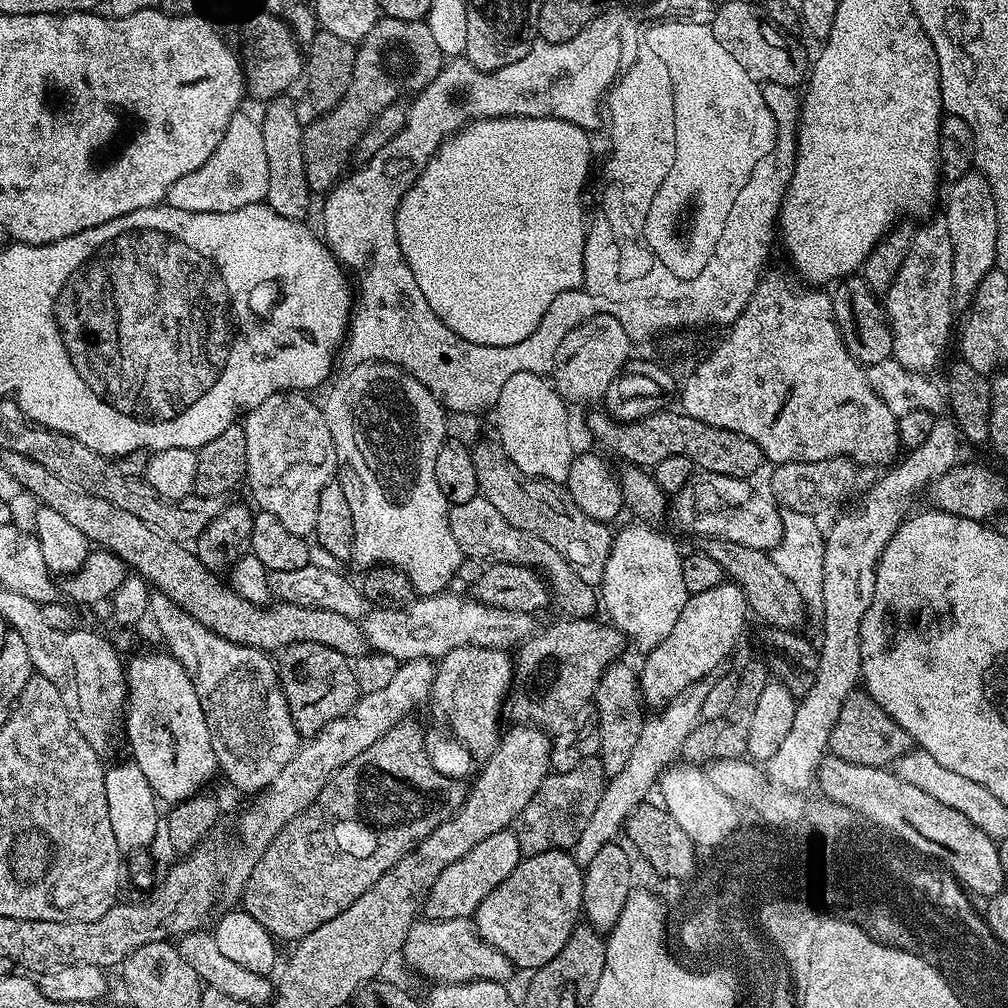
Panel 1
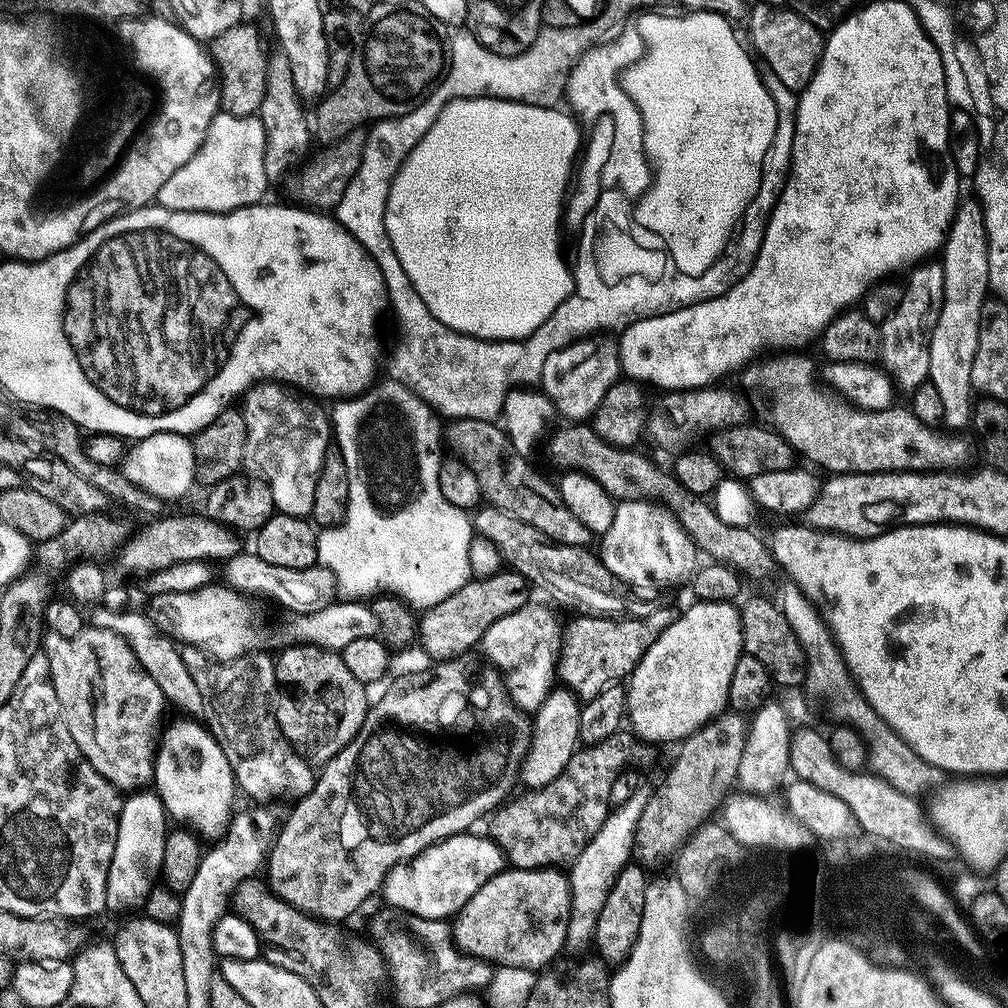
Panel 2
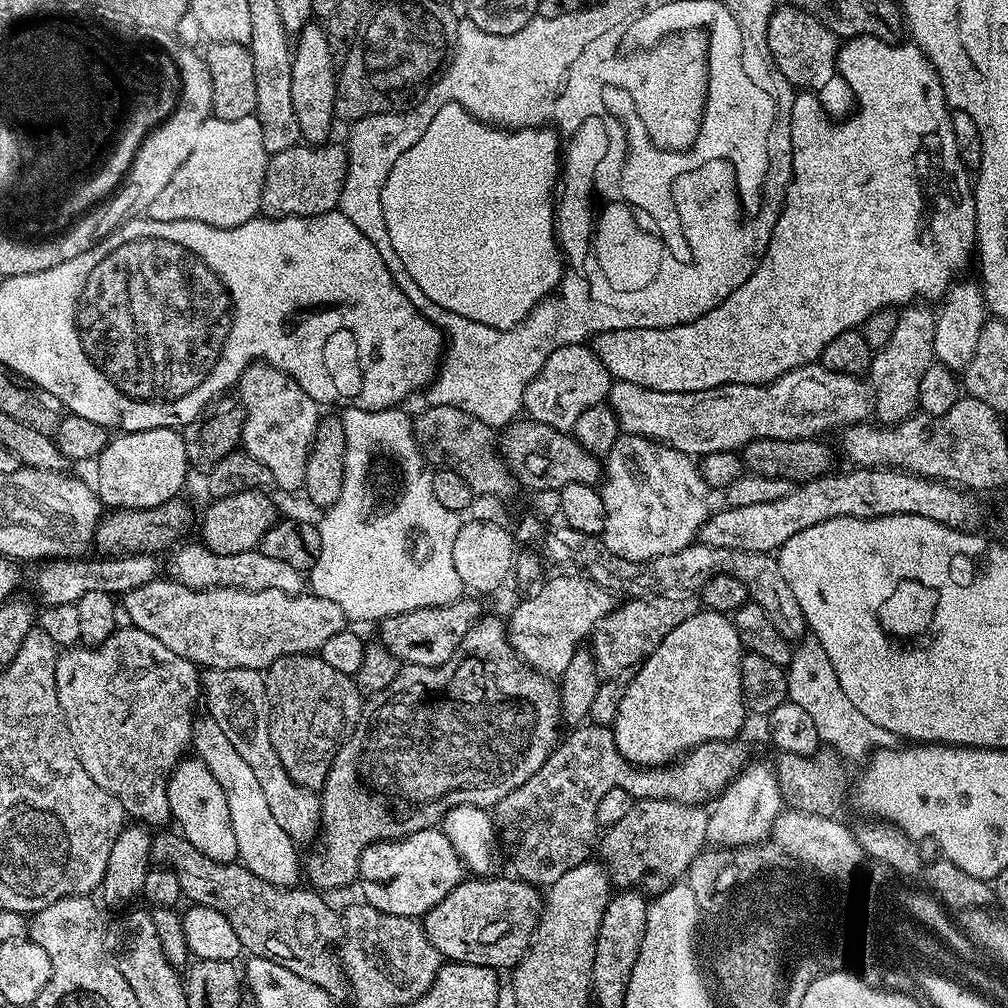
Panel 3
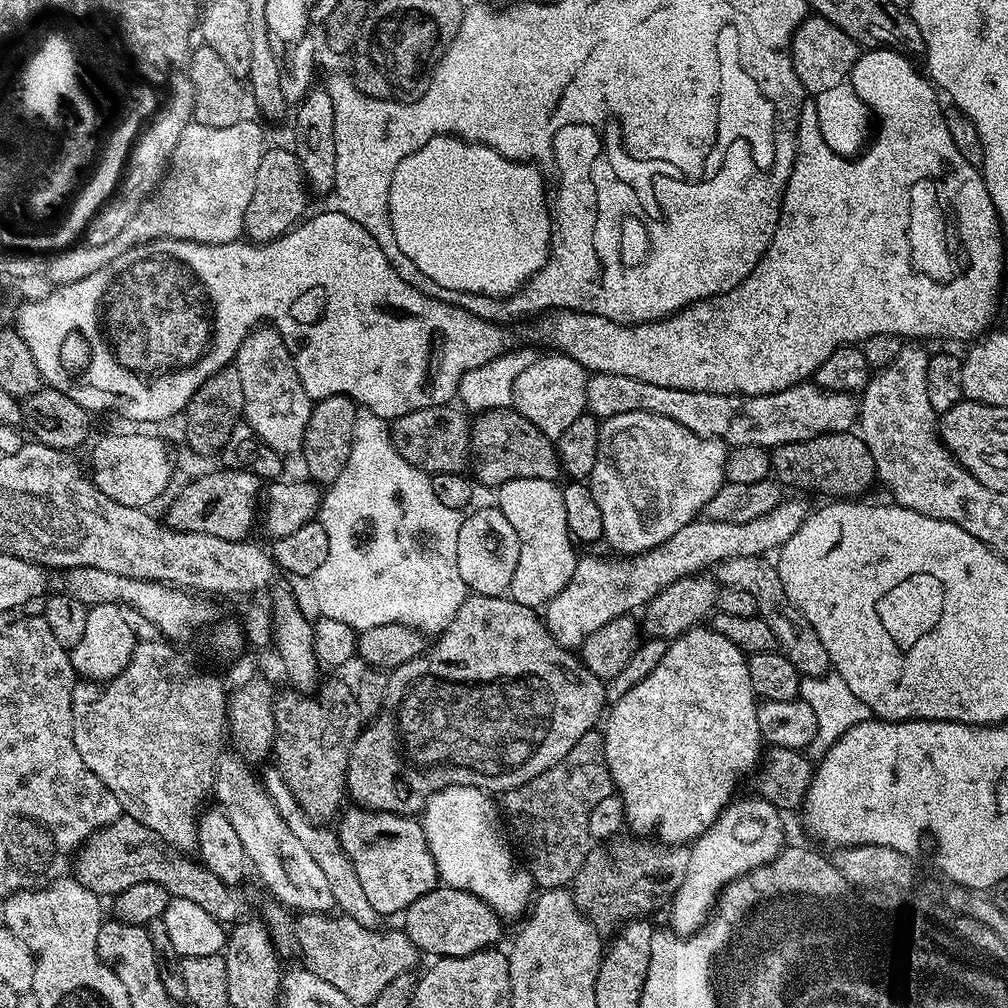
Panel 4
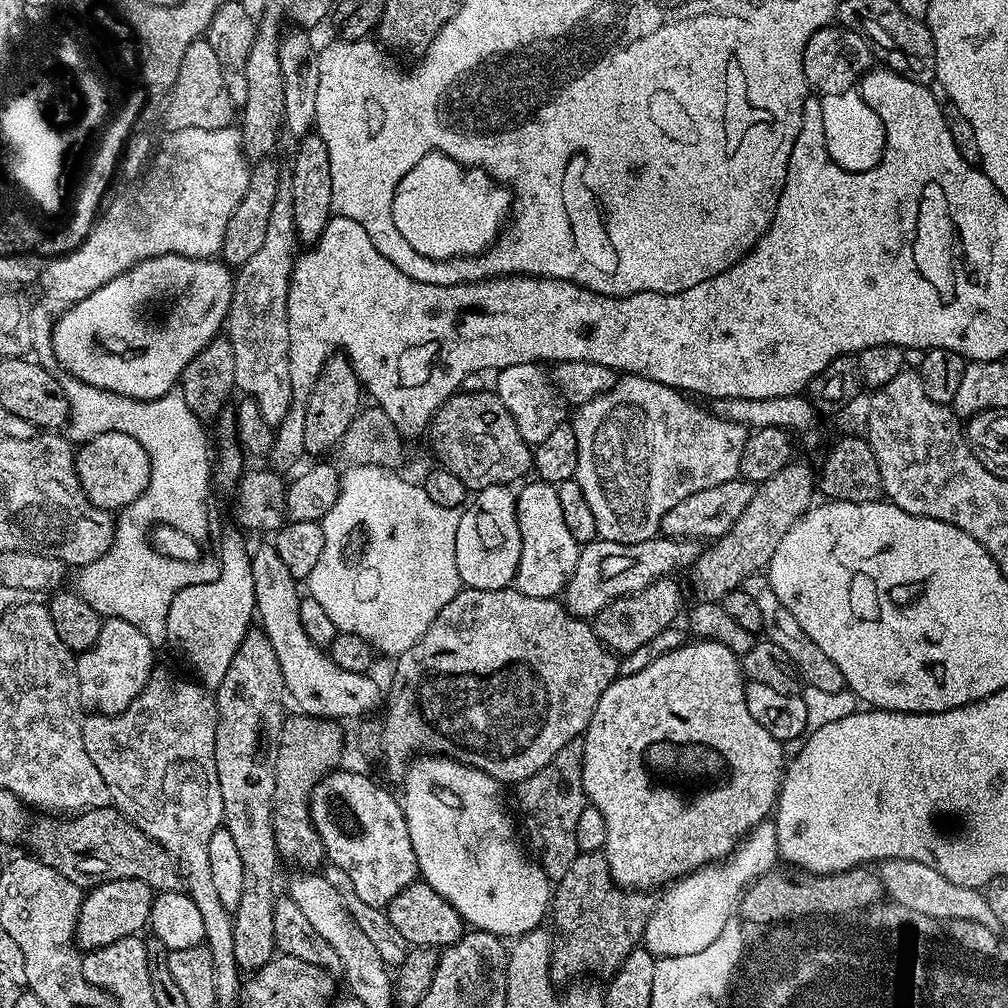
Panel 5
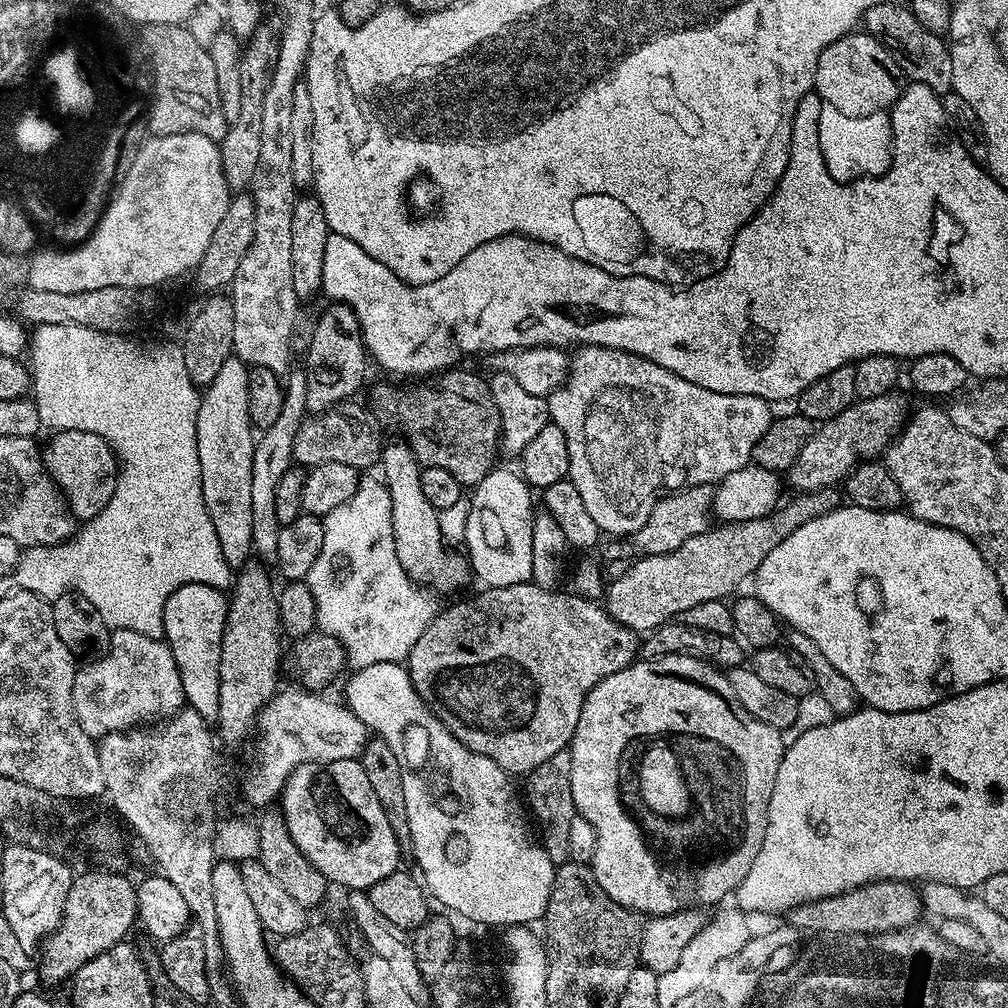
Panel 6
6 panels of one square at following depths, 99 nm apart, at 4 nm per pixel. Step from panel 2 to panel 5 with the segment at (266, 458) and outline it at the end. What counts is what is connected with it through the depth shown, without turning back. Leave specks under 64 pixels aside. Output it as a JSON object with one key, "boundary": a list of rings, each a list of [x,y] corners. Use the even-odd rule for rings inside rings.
{"boundary":[[[282,190],[276,196],[274,210],[270,210],[270,226],[266,226],[266,238],[262,241],[262,246],[258,249],[258,254],[254,254],[254,258],[250,258],[250,262],[243,264],[235,273],[232,305],[228,311],[228,319],[226,321],[226,339],[232,343],[232,349],[234,350],[234,378],[236,379],[236,388],[239,391],[244,391],[256,403],[255,411],[261,419],[273,426],[277,426],[282,422],[291,404],[289,359],[287,358],[287,351],[290,347],[290,338],[288,337],[288,288],[292,284],[292,267],[296,264],[297,255],[298,241],[296,239],[296,227],[294,226],[294,206],[292,205],[290,194],[286,190]]]}

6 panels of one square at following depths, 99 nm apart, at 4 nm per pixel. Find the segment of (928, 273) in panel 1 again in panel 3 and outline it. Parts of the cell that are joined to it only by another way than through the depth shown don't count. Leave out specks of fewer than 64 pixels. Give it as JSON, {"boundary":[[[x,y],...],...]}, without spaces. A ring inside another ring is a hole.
{"boundary":[[[901,307],[898,326],[894,326],[890,342],[873,355],[870,383],[872,395],[876,397],[874,416],[881,425],[898,424],[917,411],[918,385],[922,383],[922,374],[926,374],[928,367],[934,363],[932,343],[936,329],[936,312],[928,308],[931,307]]]}

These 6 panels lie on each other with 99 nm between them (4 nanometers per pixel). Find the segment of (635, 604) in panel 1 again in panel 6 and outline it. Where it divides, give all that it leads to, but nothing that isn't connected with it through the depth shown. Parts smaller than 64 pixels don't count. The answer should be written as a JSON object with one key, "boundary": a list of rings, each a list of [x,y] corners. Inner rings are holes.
{"boundary":[[[585,344],[577,347],[570,356],[570,375],[562,388],[557,388],[547,397],[548,414],[551,423],[566,434],[566,450],[570,450],[570,466],[568,476],[578,486],[578,494],[582,494],[582,503],[586,505],[586,511],[590,513],[590,518],[598,522],[601,533],[612,536],[631,537],[641,524],[650,518],[650,510],[660,501],[662,494],[678,492],[682,488],[693,488],[699,484],[715,485],[721,480],[725,480],[734,470],[742,470],[752,459],[754,446],[758,446],[758,438],[766,434],[766,430],[773,422],[773,405],[769,401],[757,396],[739,396],[738,394],[714,394],[702,386],[694,386],[694,382],[686,382],[678,378],[670,370],[658,366],[641,356],[635,356],[633,352],[623,352],[613,348],[599,348],[593,344]]]}

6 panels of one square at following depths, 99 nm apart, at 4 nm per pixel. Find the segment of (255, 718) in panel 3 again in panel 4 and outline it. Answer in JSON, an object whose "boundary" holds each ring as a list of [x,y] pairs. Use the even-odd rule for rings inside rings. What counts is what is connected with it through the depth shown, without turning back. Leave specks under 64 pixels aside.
{"boundary":[[[268,766],[264,776],[262,774],[262,785],[268,791],[268,796],[274,802],[278,814],[282,814],[286,826],[290,826],[290,831],[300,839],[302,846],[306,846],[306,851],[310,853],[310,858],[314,858],[315,864],[322,870],[326,883],[330,885],[330,894],[334,894],[336,908],[343,915],[354,918],[354,922],[358,922],[362,926],[379,929],[381,927],[380,923],[382,923],[380,912],[374,910],[374,906],[370,906],[370,901],[366,899],[366,890],[362,890],[362,882],[358,882],[358,874],[354,870],[346,850],[342,850],[342,842],[339,835],[333,829],[331,832],[328,826],[325,826],[323,823],[311,820],[304,813],[302,808],[298,806],[294,796],[290,794],[282,774],[276,767]]]}

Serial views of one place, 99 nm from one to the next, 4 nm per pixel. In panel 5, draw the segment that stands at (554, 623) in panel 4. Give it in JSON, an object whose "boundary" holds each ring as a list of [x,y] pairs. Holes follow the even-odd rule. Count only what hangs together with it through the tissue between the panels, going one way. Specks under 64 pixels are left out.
{"boundary":[[[663,534],[651,540],[623,544],[599,538],[580,548],[579,559],[568,587],[564,592],[564,604],[573,616],[581,619],[594,618],[610,602],[634,594],[655,580],[671,577],[672,572],[693,563],[702,551],[694,540],[678,540]]]}

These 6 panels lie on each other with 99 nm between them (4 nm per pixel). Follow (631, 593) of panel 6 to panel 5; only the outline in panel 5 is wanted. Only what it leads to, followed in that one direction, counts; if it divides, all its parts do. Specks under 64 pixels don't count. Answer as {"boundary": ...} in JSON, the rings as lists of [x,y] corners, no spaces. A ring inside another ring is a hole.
{"boundary":[[[672,578],[655,580],[650,586],[606,605],[594,617],[594,627],[601,642],[617,654],[633,652],[650,642],[654,634],[662,634],[662,630],[673,627],[680,612],[680,588],[674,581]]]}

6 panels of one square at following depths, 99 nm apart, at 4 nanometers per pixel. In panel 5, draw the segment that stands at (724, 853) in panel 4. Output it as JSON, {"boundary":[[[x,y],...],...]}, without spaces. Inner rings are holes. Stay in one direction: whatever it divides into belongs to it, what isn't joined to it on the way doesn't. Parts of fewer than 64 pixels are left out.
{"boundary":[[[762,823],[737,844],[728,859],[707,864],[663,889],[664,897],[656,900],[650,922],[646,922],[642,947],[657,958],[678,958],[706,950],[706,946],[710,946],[710,942],[714,942],[733,919],[748,885],[759,877],[767,876],[777,867],[779,860],[775,823]]]}

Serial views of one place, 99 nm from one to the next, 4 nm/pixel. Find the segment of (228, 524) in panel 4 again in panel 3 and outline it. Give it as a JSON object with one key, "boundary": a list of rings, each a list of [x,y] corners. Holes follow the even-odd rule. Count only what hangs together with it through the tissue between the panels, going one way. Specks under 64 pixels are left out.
{"boundary":[[[184,498],[167,500],[162,506],[153,508],[118,508],[108,510],[100,517],[100,525],[96,527],[94,548],[97,553],[109,556],[122,556],[133,552],[151,552],[161,554],[168,547],[171,549],[179,536],[188,532],[188,527],[194,524],[192,508]]]}

